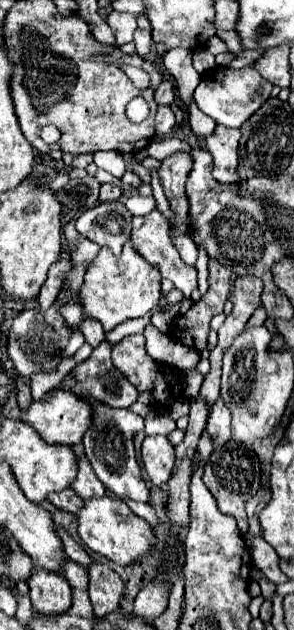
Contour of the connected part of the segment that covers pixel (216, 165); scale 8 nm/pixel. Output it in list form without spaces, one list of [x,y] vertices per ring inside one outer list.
[[[217,125],[215,133],[207,139],[207,149],[213,155],[213,179],[219,183],[237,185],[241,181],[237,175],[239,137],[239,129]]]

